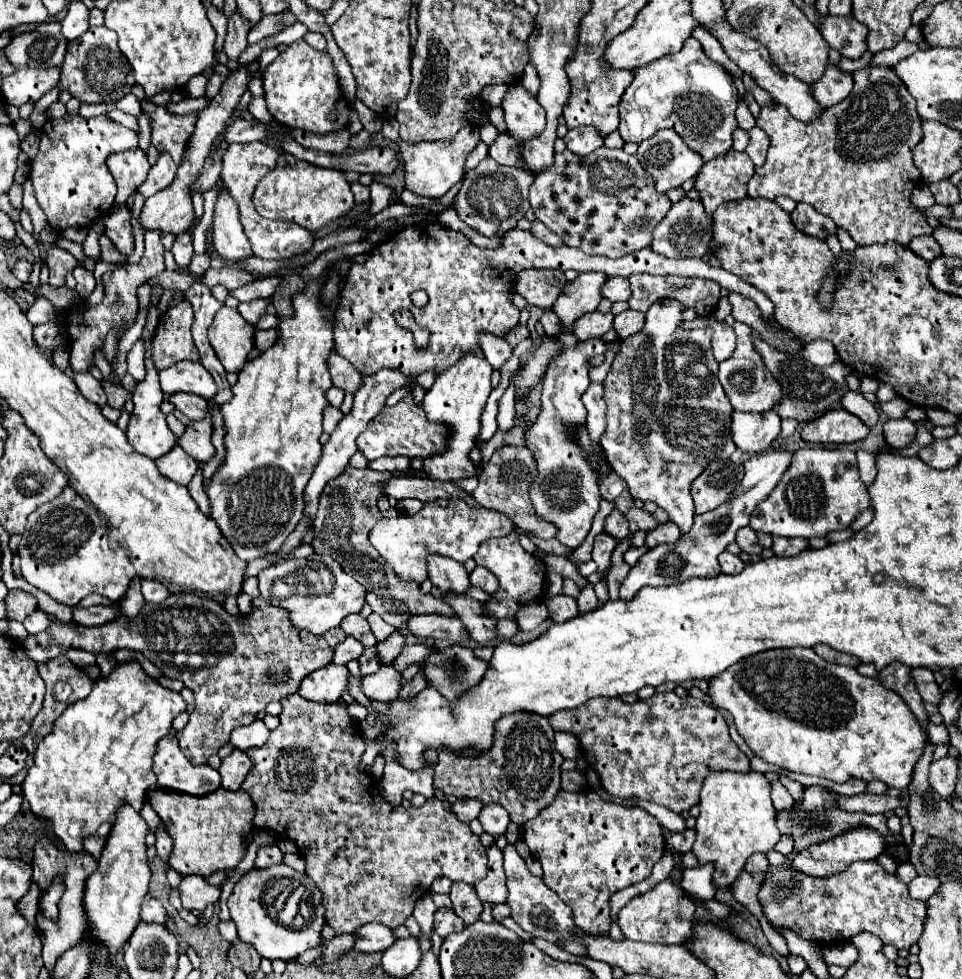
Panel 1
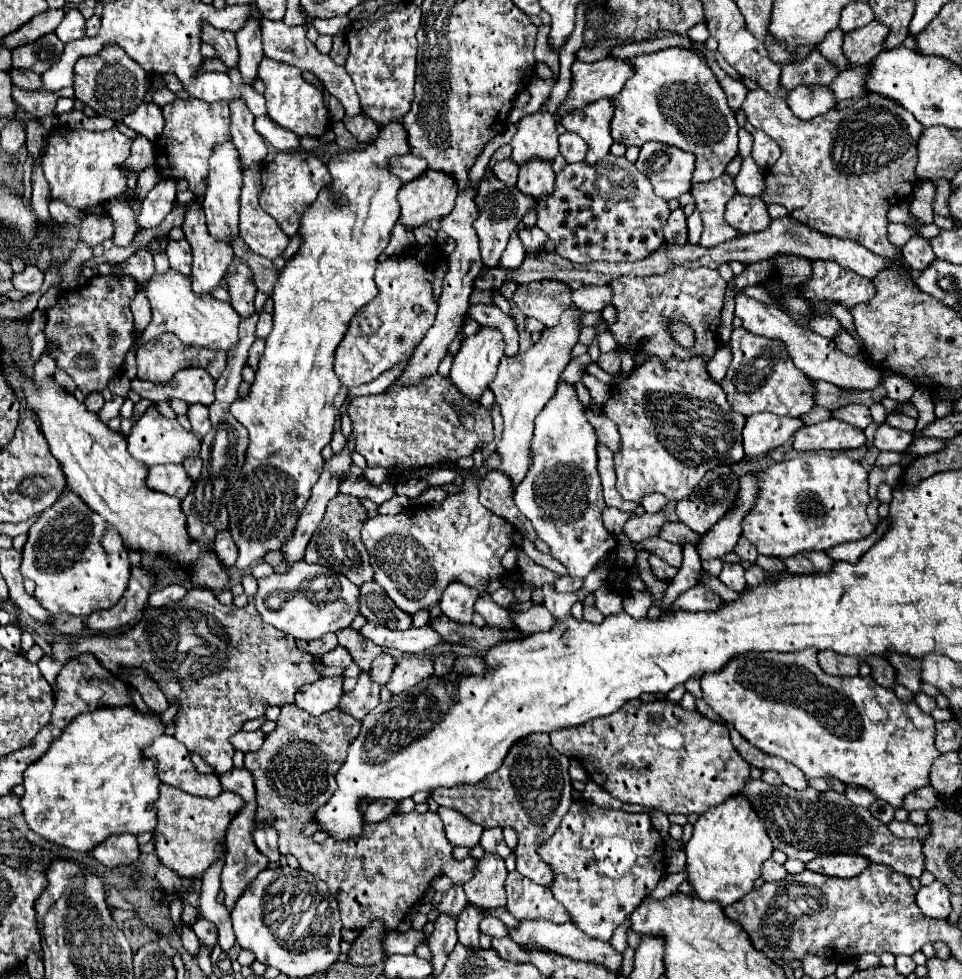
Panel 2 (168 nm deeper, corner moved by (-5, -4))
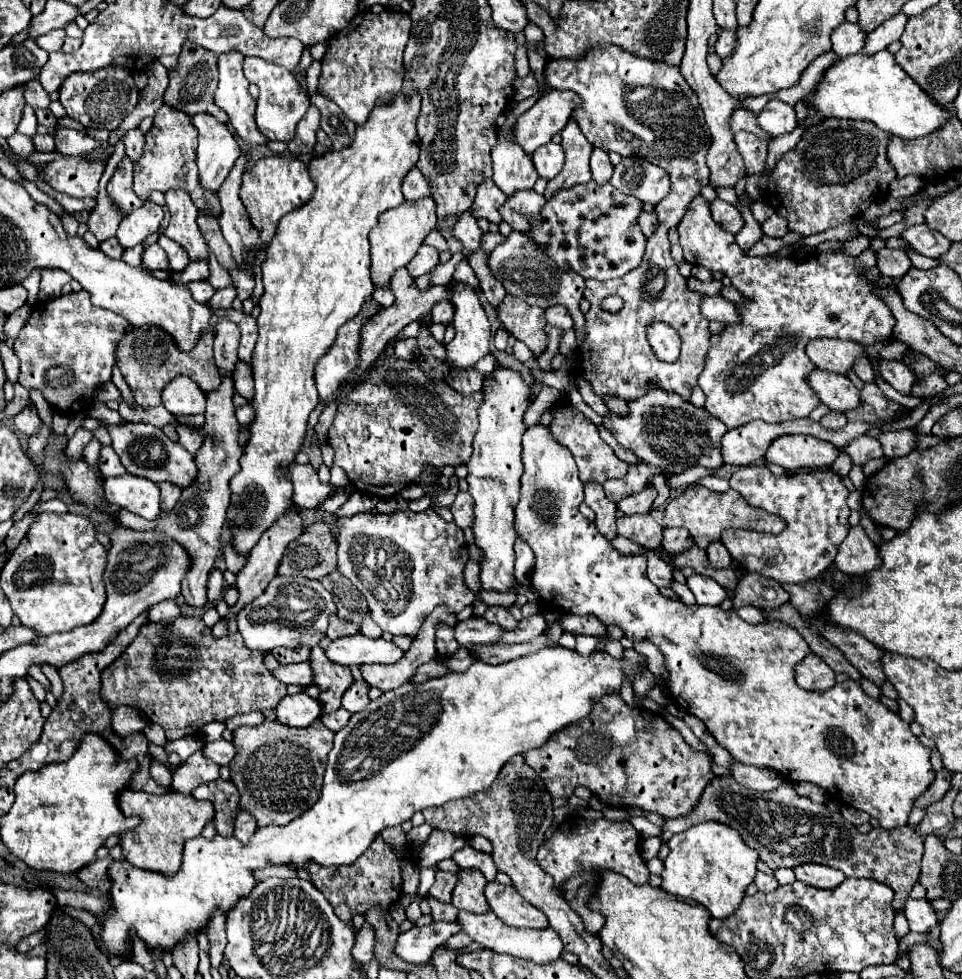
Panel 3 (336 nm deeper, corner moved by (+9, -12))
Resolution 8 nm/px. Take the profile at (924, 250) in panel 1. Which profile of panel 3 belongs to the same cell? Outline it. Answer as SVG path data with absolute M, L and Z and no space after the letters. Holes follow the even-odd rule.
M881 248L877 252L877 270L885 276L891 276L893 280L899 280L905 276L905 272L911 268L911 260L903 250L889 250Z

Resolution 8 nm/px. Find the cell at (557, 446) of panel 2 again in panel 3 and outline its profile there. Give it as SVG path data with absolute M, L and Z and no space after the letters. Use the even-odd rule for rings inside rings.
M535 424L531 426L525 436L523 436L523 476L521 476L521 498L519 498L519 504L515 508L515 528L517 528L517 536L527 540L531 550L535 552L535 566L531 570L531 586L535 588L535 592L539 594L539 600L541 600L541 606L547 610L557 610L557 612L565 612L565 614L591 614L595 616L601 624L615 624L623 630L623 634L627 638L631 638L633 642L639 642L639 640L651 640L663 654L665 658L665 670L669 670L669 684L667 684L667 694L671 700L675 700L679 706L683 706L689 714L695 714L699 720L705 722L707 730L711 732L711 736L719 742L719 746L723 746L735 760L739 760L741 764L751 764L751 766L761 766L761 768L771 768L775 772L779 772L783 776L783 780L787 782L811 782L811 784L817 784L821 786L833 800L841 802L841 804L847 804L847 806L853 806L857 810L863 810L867 812L871 818L875 818L879 822L879 826L883 830L893 830L893 828L901 828L907 824L909 820L909 814L913 810L913 804L915 800L929 788L929 784L933 782L935 778L935 772L931 768L931 762L929 762L929 748L925 748L917 736L911 734L909 730L909 724L903 722L899 718L899 714L891 712L889 708L885 708L879 700L875 698L869 698L861 686L855 682L855 680L847 680L845 684L839 684L839 686L833 686L825 692L811 692L811 690L803 690L795 684L795 678L793 678L793 668L797 662L801 662L811 650L807 646L807 642L787 624L783 622L777 622L777 620L765 620L757 626L751 626L747 622L743 622L735 612L731 610L721 610L719 606L685 606L681 604L679 600L671 600L671 598L665 598L657 586L653 586L647 578L645 578L645 568L647 568L647 560L645 560L645 554L629 554L629 556L623 556L619 554L609 540L605 540L605 536L601 536L601 532L597 532L595 524L591 520L587 520L581 512L579 512L579 504L583 502L583 484L577 476L577 464L571 456L571 452L567 448L563 448L561 444L557 444L553 440L553 436L549 436L549 428L547 426L541 426L541 424Z

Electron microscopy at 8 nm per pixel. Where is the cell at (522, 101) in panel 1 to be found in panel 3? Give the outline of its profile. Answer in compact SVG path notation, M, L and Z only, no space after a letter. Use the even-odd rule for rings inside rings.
M499 140L491 152L493 158L493 182L505 196L513 196L519 190L531 190L537 182L537 170L533 168L531 156L515 142Z

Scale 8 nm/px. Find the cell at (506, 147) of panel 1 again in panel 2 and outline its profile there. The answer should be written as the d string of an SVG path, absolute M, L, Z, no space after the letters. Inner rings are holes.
M505 158L501 162L497 162L493 166L493 172L499 180L503 180L507 186L515 186L517 184L517 172L519 172L519 166L515 164L515 160L511 158Z

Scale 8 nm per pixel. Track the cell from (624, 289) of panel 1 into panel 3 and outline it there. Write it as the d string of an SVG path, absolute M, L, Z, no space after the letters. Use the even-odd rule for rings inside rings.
M553 306L553 308L547 308L545 312L545 318L551 326L557 326L557 328L573 328L573 320L569 316L569 312L563 308L563 306Z

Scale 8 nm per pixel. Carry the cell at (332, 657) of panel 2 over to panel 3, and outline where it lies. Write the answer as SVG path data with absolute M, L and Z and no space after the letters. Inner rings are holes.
M301 662L301 664L291 664L291 666L279 666L271 672L277 680L281 680L283 684L297 684L297 686L305 686L311 684L313 678L313 670L309 666L309 662Z

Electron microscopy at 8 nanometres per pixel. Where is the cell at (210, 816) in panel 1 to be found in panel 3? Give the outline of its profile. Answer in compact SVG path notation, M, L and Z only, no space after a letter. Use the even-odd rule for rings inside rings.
M121 790L117 796L121 812L125 816L139 816L141 824L129 832L119 834L119 844L123 856L137 868L175 874L181 866L181 852L183 842L201 834L207 822L213 820L213 804L193 800L191 794L169 792L169 794L147 794L147 792L133 792Z

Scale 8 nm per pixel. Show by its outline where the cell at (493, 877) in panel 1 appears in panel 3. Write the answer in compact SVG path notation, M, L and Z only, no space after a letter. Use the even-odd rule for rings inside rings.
M461 870L459 872L459 882L453 890L451 896L451 904L459 910L469 910L475 914L487 912L487 902L483 896L483 888L485 888L487 880L485 876L481 876L481 872L475 870Z

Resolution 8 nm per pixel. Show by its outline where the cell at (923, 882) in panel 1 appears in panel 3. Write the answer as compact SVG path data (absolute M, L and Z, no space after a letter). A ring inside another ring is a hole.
M909 898L905 904L905 918L909 920L909 928L913 932L931 932L937 926L937 916L935 910L931 908L929 900L913 900Z

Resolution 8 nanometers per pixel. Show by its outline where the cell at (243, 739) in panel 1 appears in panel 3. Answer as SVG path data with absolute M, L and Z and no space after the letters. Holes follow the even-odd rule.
M215 740L215 742L205 744L203 756L205 756L207 760L217 762L219 766L227 766L227 764L233 760L233 756L235 756L235 748L233 748L233 744L227 742L227 740Z

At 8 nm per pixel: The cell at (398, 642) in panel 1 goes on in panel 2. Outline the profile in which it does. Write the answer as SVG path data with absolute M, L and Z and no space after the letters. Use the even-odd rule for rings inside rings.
M387 652L379 654L379 656L373 660L373 666L371 666L371 676L373 676L373 680L383 686L383 684L389 680L395 664L397 664L397 660L395 660L391 654L387 654Z

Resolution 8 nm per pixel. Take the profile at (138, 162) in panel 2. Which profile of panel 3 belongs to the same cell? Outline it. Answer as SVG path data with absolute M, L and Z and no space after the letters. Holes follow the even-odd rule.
M133 128L129 130L125 136L123 136L123 144L125 144L125 154L135 162L141 152L143 152L143 144L145 144L145 134L139 130L139 128Z

